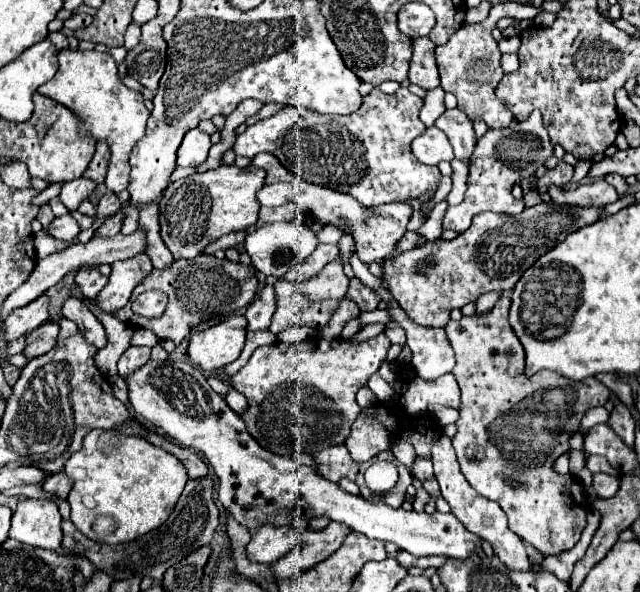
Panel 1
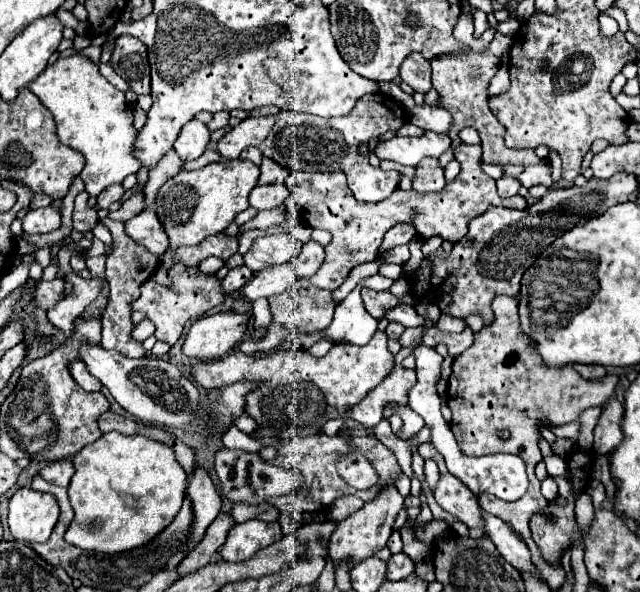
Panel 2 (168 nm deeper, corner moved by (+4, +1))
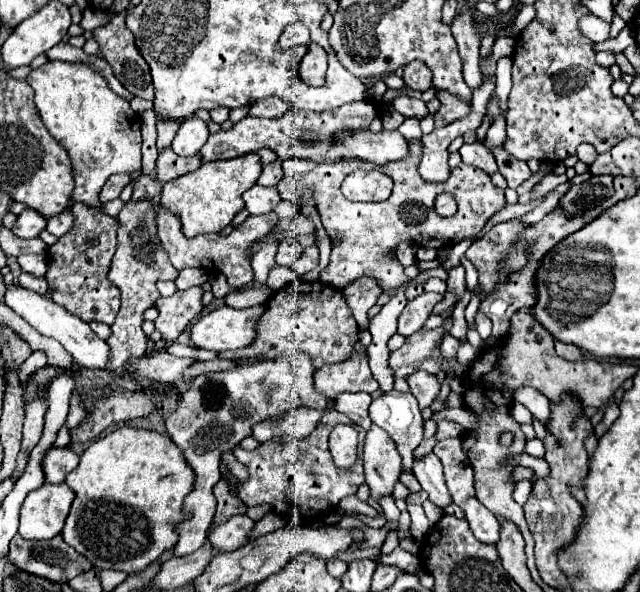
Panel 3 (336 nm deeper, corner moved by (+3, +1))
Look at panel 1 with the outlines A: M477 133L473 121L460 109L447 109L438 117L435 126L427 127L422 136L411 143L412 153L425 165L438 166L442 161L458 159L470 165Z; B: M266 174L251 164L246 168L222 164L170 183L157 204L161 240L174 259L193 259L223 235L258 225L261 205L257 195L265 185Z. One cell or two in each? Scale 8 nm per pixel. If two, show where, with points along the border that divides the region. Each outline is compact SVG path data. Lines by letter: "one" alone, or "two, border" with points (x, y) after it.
A: two, border (435, 126), (448, 139), (455, 157)
B: one

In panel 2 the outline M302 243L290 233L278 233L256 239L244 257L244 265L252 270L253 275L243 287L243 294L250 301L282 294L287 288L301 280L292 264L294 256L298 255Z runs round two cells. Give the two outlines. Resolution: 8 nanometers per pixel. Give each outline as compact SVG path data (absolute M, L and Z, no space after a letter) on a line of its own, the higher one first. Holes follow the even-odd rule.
M278 233L256 239L244 257L244 265L252 273L267 266L277 266L291 262L298 255L302 243L298 242L290 233Z
M292 261L277 266L267 266L253 273L243 287L243 294L248 300L255 301L258 298L282 294L300 280L301 277L297 276Z

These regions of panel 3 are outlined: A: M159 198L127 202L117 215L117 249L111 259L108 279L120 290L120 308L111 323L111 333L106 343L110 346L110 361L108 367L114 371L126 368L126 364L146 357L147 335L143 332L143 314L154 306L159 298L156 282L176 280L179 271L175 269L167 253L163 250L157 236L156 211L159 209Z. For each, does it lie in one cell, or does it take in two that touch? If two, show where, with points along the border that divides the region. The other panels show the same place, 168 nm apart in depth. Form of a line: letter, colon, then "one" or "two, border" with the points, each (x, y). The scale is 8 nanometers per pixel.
A: one

